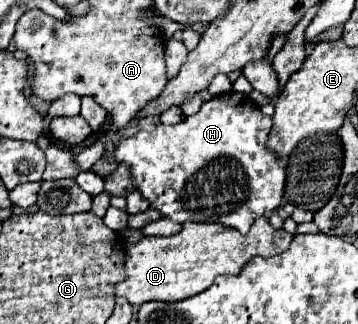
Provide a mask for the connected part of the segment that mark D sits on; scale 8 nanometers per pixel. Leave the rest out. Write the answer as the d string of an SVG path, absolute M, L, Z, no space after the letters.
M258 217L254 221L250 233L242 235L232 227L220 223L186 223L178 235L172 237L144 237L140 243L130 245L126 249L126 275L128 279L116 285L116 297L126 297L132 305L142 305L146 301L166 301L176 303L206 291L218 275L238 275L242 267L256 255L260 257L274 257L288 249L294 235L286 233L284 229L274 229L266 217Z

